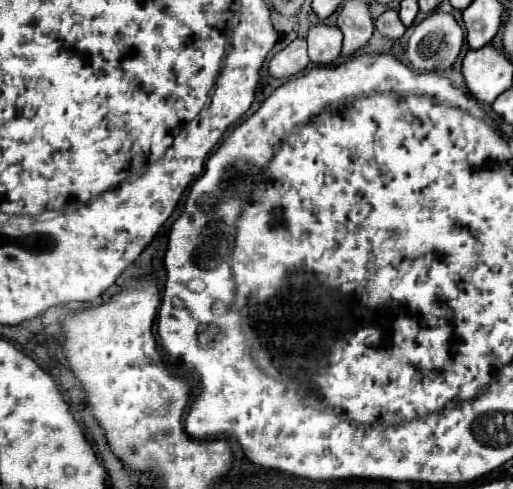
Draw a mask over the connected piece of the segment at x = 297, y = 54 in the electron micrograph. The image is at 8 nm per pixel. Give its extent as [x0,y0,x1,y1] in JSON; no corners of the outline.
[268,37,310,77]

